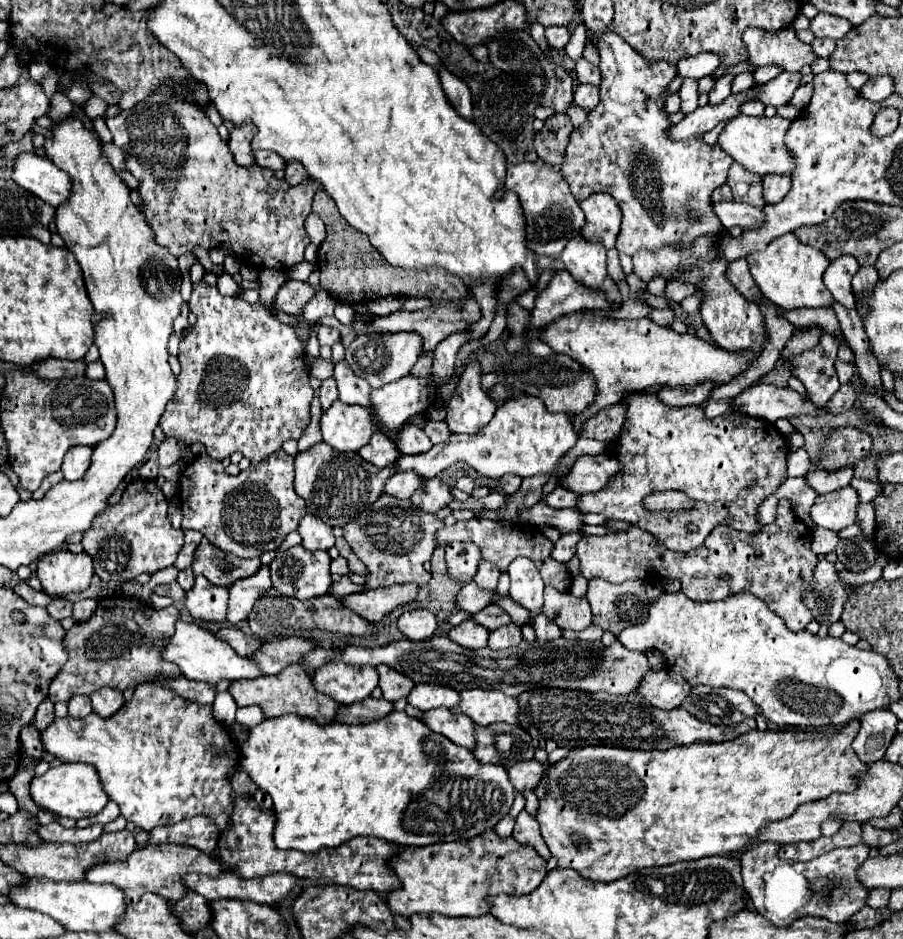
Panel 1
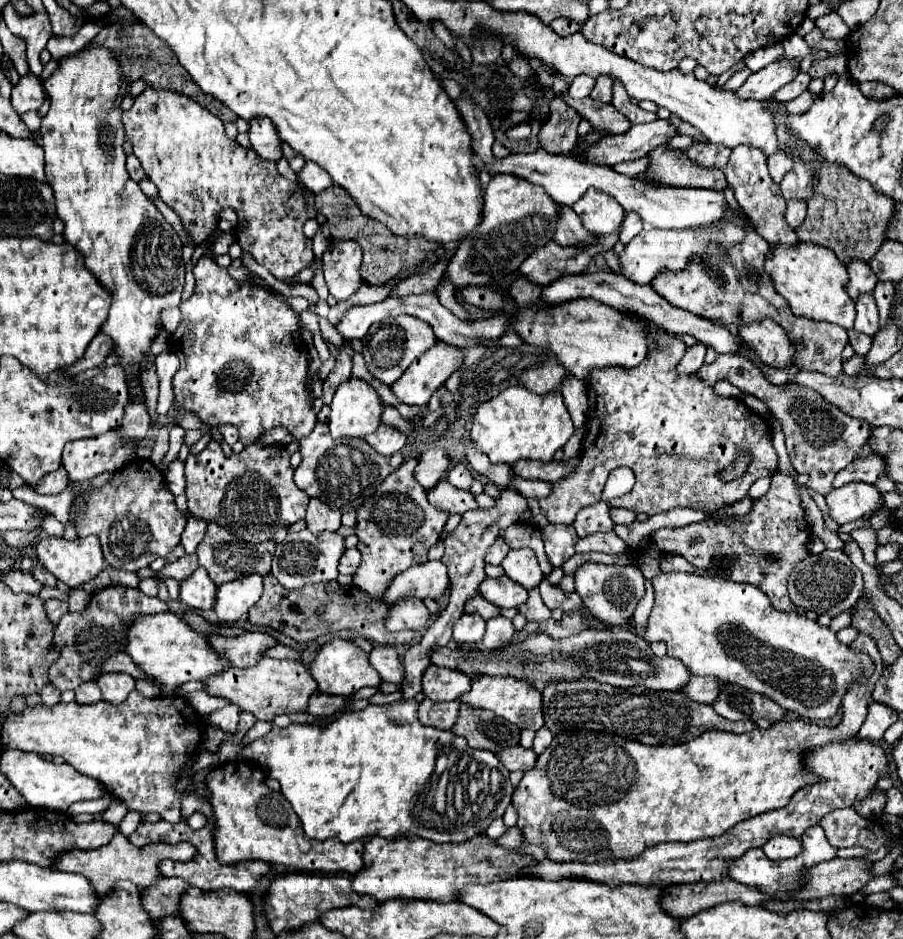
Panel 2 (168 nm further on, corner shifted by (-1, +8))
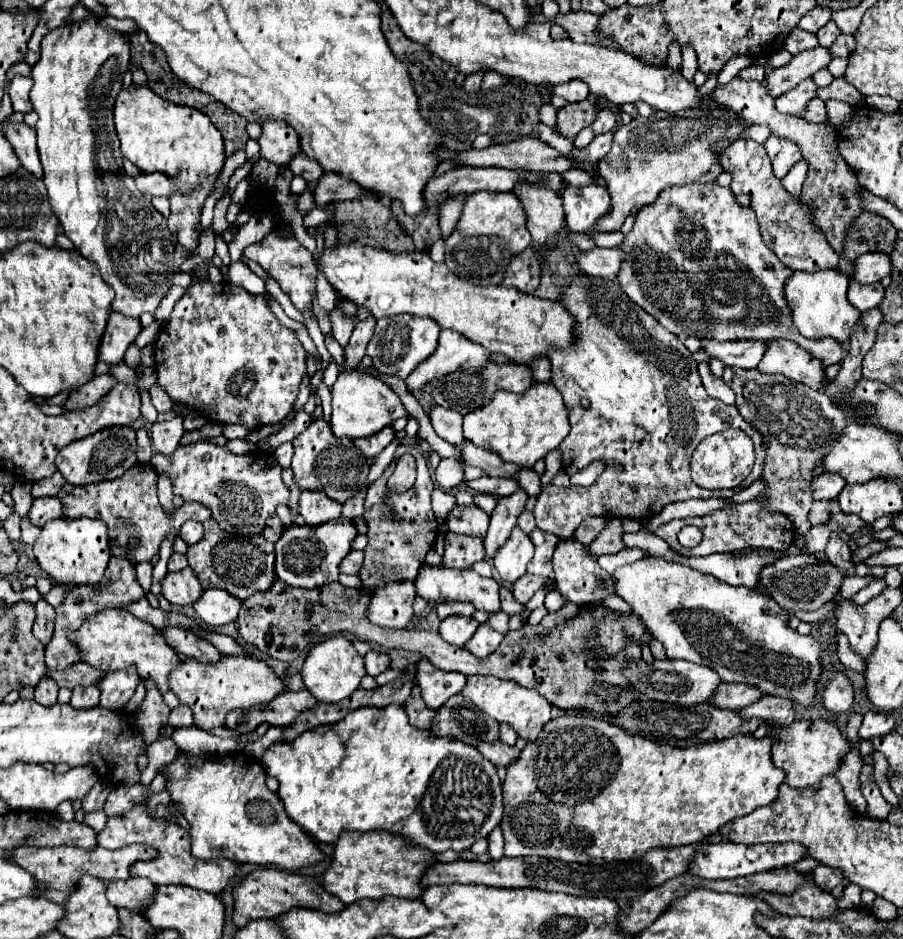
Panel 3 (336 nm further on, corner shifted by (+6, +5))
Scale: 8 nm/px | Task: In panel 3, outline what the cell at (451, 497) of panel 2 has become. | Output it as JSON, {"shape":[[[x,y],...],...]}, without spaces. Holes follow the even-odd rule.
{"shape":[[[455,505],[447,519],[445,519],[449,531],[453,533],[465,533],[465,535],[475,535],[483,537],[489,527],[489,515],[479,509],[477,505]]]}

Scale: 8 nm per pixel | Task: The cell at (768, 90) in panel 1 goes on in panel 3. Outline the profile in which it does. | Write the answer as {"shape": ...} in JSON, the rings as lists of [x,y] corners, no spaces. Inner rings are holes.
{"shape":[[[807,79],[803,83],[799,83],[795,89],[791,89],[789,93],[783,93],[775,99],[775,105],[781,113],[789,113],[789,115],[801,115],[805,111],[805,105],[809,99],[815,97],[815,89],[817,85]]]}

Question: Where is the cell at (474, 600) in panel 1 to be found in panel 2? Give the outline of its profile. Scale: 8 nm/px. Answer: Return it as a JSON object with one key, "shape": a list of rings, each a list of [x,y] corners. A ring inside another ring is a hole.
{"shape":[[[508,576],[486,578],[480,584],[480,594],[498,608],[518,608],[528,598],[528,590]]]}

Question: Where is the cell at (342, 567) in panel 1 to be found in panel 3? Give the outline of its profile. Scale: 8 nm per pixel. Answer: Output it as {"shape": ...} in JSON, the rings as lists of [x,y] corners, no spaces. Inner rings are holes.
{"shape":[[[349,551],[347,557],[343,559],[343,563],[339,565],[339,571],[347,573],[347,575],[357,575],[361,563],[363,563],[363,553],[361,551]]]}

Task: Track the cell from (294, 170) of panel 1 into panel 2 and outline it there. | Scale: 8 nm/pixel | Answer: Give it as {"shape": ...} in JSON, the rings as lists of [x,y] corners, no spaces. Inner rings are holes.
{"shape":[[[306,162],[306,166],[304,166],[304,170],[298,174],[298,180],[310,190],[310,192],[322,192],[322,190],[326,190],[326,188],[330,188],[330,186],[334,186],[334,182],[330,180],[330,176],[326,174],[326,170],[324,168],[320,168],[318,164],[314,164],[314,162]]]}

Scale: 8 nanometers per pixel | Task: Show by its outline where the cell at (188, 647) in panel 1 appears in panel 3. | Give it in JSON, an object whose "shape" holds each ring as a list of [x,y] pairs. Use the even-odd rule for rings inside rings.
{"shape":[[[113,609],[113,611],[101,611],[99,615],[91,615],[87,623],[75,633],[71,633],[71,639],[79,645],[83,661],[91,663],[93,667],[99,667],[101,671],[115,671],[115,669],[127,669],[131,665],[137,667],[137,673],[141,679],[151,679],[159,693],[169,691],[169,673],[179,667],[181,657],[177,651],[165,641],[163,633],[155,629],[151,623],[137,619],[125,609]]]}

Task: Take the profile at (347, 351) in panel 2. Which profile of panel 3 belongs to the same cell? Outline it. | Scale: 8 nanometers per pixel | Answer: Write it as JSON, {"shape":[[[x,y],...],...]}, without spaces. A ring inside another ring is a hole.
{"shape":[[[373,317],[357,323],[357,327],[355,327],[351,339],[349,339],[349,343],[343,347],[343,351],[345,351],[345,363],[343,363],[341,371],[353,371],[359,365],[359,361],[365,355],[365,347],[367,347],[367,343],[371,339],[371,331],[375,329],[375,323],[377,323],[377,319],[373,319]]]}

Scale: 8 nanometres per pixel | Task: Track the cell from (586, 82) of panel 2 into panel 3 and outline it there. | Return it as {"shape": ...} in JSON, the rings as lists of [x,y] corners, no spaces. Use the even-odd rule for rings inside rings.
{"shape":[[[579,79],[571,81],[571,83],[563,83],[563,85],[555,85],[553,87],[553,93],[563,97],[565,101],[569,103],[577,103],[577,101],[583,101],[589,97],[589,91],[587,91],[587,83],[579,83]]]}

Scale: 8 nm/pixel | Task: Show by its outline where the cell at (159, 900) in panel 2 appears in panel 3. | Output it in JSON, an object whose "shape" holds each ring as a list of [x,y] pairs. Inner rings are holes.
{"shape":[[[131,877],[123,883],[107,883],[107,899],[111,899],[115,907],[125,907],[133,913],[143,913],[151,905],[155,891],[157,885],[143,877]]]}

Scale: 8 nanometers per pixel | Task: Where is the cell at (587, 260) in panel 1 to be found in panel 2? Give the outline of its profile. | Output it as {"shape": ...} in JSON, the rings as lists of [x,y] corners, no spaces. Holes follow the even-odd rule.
{"shape":[[[560,204],[560,216],[558,216],[558,224],[552,240],[556,244],[570,246],[570,244],[586,244],[590,242],[590,238],[592,234],[586,232],[586,228],[582,228],[582,222],[578,220],[576,212],[570,206]]]}

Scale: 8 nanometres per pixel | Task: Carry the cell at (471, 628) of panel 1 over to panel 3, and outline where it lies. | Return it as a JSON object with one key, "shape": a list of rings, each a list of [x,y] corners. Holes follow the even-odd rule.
{"shape":[[[447,617],[439,627],[439,635],[451,645],[465,645],[477,627],[479,623],[473,617]]]}

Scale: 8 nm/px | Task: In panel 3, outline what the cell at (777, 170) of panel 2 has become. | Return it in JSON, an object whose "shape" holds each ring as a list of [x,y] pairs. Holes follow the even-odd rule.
{"shape":[[[773,135],[765,141],[765,151],[771,159],[773,173],[777,179],[783,179],[783,175],[787,175],[787,171],[801,159],[799,147],[795,147],[795,143],[787,143],[785,139],[775,139]]]}

